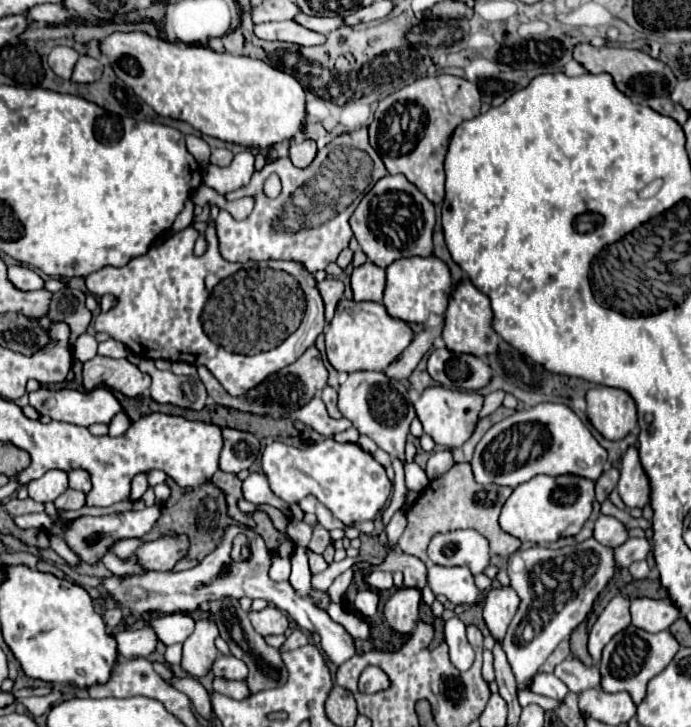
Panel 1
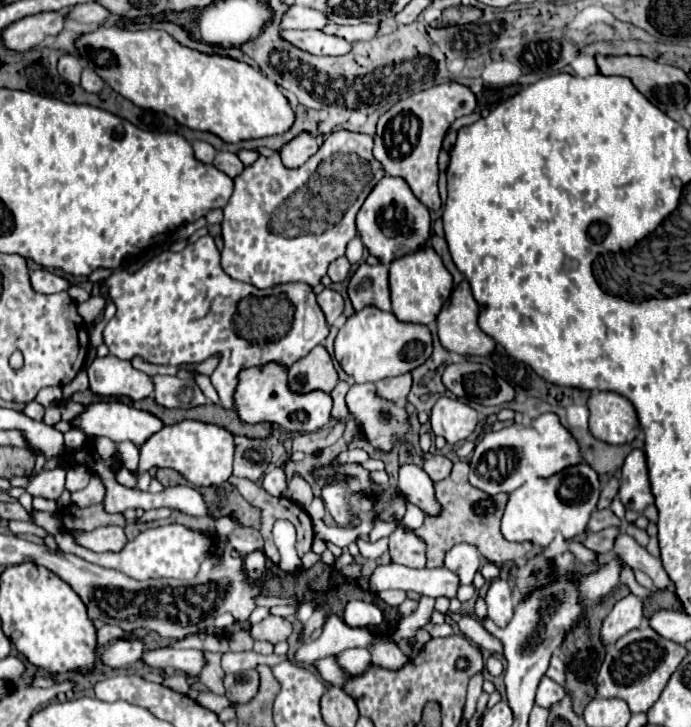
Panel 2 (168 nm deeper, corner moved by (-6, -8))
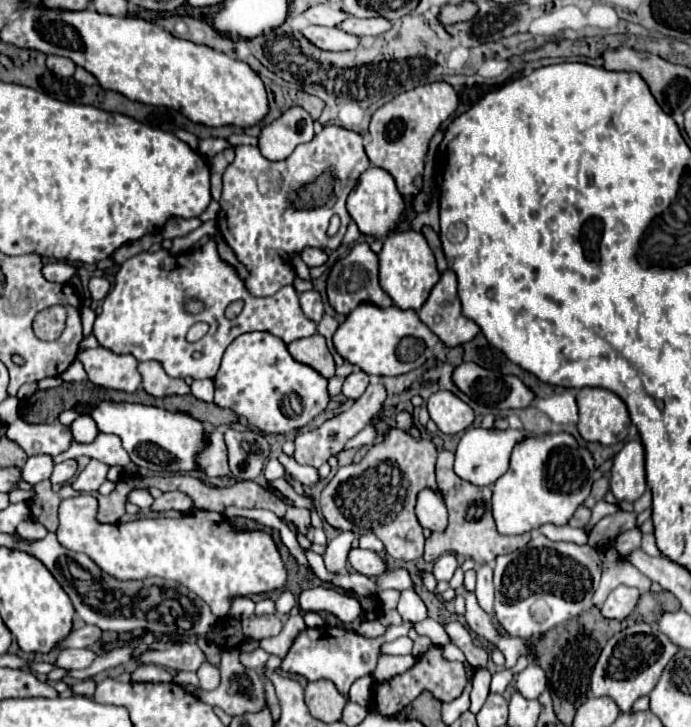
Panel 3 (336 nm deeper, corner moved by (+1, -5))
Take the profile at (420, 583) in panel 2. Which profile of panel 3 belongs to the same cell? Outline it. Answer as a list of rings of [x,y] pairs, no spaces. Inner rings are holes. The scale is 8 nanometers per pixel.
[[[351,548],[349,550],[349,564],[353,570],[357,570],[369,578],[375,578],[387,570],[385,562],[375,552],[363,550],[363,548]]]

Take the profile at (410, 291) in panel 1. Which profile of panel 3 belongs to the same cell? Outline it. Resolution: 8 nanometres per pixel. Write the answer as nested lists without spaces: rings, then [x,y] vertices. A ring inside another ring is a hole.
[[[399,230],[391,232],[385,242],[383,250],[379,252],[379,280],[381,288],[393,298],[393,302],[403,310],[419,310],[431,288],[439,280],[439,272],[435,266],[435,256],[421,232],[415,230]]]

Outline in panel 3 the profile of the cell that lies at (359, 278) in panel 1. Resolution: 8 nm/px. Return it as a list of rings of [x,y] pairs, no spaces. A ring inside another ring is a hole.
[[[367,242],[355,244],[345,258],[339,258],[329,270],[329,278],[327,278],[327,298],[329,298],[329,304],[335,308],[335,312],[347,316],[361,302],[371,302],[377,306],[391,306],[393,300],[381,290],[377,272],[379,272],[377,254],[369,248]]]

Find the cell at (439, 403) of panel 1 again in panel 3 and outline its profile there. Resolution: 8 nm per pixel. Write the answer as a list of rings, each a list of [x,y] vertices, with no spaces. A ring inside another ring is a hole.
[[[439,390],[435,392],[429,402],[427,402],[429,414],[433,418],[433,422],[437,424],[437,428],[443,434],[457,434],[467,430],[473,420],[475,414],[471,410],[469,404],[465,404],[461,398],[457,398],[455,394],[447,392],[447,390]]]

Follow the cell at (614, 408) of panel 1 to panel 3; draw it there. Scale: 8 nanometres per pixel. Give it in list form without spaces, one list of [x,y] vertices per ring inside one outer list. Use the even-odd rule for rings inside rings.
[[[581,388],[577,392],[579,434],[587,442],[617,444],[625,440],[629,412],[625,402],[605,388]]]

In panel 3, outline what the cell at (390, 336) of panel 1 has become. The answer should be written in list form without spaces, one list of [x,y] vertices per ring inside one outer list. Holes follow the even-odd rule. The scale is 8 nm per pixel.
[[[359,304],[333,336],[337,352],[369,376],[407,374],[433,356],[437,342],[439,338],[419,320],[415,310],[401,310],[397,306],[379,308],[375,304]]]

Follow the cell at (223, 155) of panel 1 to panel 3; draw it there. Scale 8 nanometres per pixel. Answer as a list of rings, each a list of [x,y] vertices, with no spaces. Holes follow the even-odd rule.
[[[229,146],[223,152],[219,152],[215,158],[211,158],[211,196],[213,200],[221,198],[221,176],[225,172],[225,168],[233,162],[235,158],[235,148]]]

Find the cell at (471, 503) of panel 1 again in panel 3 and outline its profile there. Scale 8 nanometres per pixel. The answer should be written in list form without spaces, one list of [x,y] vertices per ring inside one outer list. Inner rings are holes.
[[[449,450],[439,452],[437,484],[439,484],[441,496],[445,500],[445,506],[449,510],[449,526],[445,532],[433,532],[431,538],[425,540],[423,558],[427,562],[435,562],[445,552],[455,552],[455,554],[461,554],[465,558],[471,558],[479,566],[491,564],[495,560],[495,556],[515,552],[517,548],[523,548],[531,540],[529,532],[523,536],[501,536],[497,532],[495,522],[493,522],[493,514],[491,514],[491,488],[489,486],[477,488],[477,486],[461,480],[453,472],[453,452],[449,452]],[[477,506],[483,506],[483,510],[479,508],[479,512],[477,512]]]

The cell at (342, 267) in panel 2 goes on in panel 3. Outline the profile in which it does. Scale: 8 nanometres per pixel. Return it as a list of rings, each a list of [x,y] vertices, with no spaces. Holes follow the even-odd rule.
[[[305,248],[305,252],[301,252],[301,260],[307,266],[321,266],[327,260],[327,254],[319,248]]]

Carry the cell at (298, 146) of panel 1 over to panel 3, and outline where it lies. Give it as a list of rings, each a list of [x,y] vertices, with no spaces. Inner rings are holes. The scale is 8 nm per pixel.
[[[301,106],[285,110],[259,134],[259,150],[267,160],[285,160],[299,144],[313,138],[313,120]]]

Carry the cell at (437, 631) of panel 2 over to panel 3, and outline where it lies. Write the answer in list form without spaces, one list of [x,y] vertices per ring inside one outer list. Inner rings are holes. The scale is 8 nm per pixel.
[[[402,622],[399,625],[388,627],[383,636],[379,638],[365,638],[353,630],[345,630],[345,628],[331,628],[331,626],[321,626],[321,628],[305,628],[303,632],[297,634],[297,638],[293,640],[287,656],[281,662],[281,670],[287,674],[299,674],[303,678],[311,680],[331,680],[337,690],[347,696],[351,684],[361,678],[361,676],[371,676],[373,668],[377,666],[377,660],[381,656],[381,646],[385,642],[391,642],[400,636],[406,636],[413,628],[411,622]]]

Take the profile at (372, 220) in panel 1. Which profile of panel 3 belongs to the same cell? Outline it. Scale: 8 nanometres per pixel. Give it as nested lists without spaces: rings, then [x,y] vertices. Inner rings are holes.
[[[369,166],[359,176],[357,186],[353,188],[353,192],[347,198],[347,210],[349,210],[351,218],[357,222],[359,230],[363,234],[369,234],[375,238],[383,238],[383,236],[387,236],[389,230],[395,228],[395,224],[403,216],[403,208],[405,208],[403,198],[393,184],[393,176],[389,176],[389,172],[385,172],[383,168],[377,168],[377,166]]]

